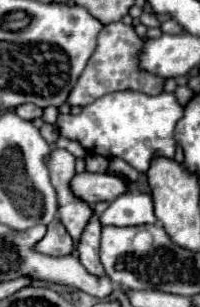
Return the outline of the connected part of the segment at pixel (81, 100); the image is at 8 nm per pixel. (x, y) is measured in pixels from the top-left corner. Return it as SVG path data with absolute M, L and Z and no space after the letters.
M123 22L107 24L101 34L97 36L97 48L93 56L89 58L83 74L79 76L75 88L71 90L67 104L69 106L87 106L89 102L95 102L97 98L111 94L111 92L121 92L121 90L135 90L143 92L149 96L161 94L165 86L165 78L157 78L155 74L145 74L145 70L137 70L137 50L141 50L143 38L137 36L135 28Z

